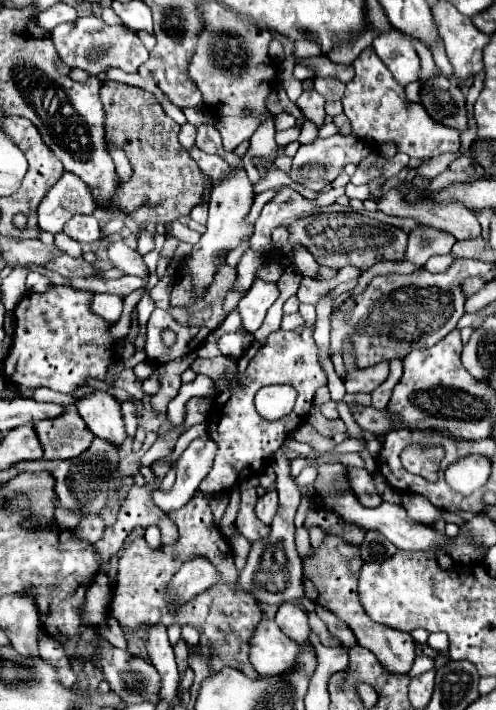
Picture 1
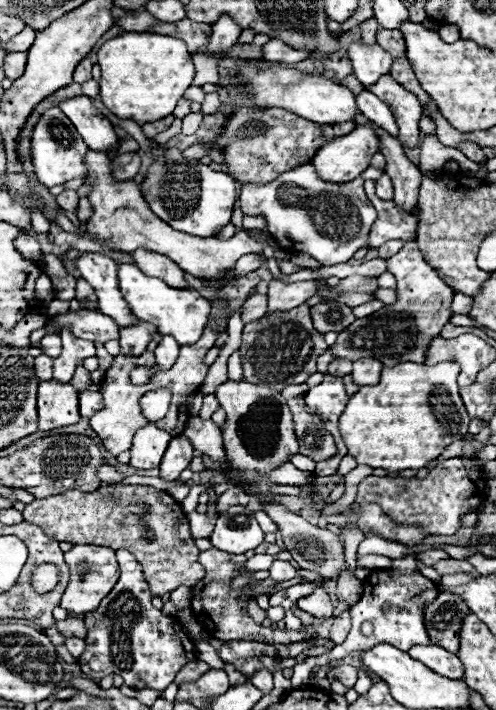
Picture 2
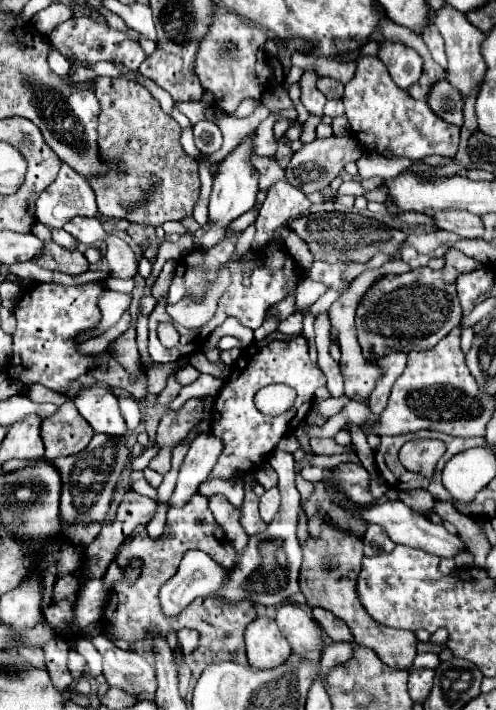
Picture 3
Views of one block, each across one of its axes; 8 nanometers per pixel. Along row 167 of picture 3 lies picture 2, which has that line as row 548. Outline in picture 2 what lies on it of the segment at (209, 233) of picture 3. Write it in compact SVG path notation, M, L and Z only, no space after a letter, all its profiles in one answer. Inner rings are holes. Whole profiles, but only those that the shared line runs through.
M230 506L218 516L210 542L228 554L244 554L264 542L264 532L248 506Z

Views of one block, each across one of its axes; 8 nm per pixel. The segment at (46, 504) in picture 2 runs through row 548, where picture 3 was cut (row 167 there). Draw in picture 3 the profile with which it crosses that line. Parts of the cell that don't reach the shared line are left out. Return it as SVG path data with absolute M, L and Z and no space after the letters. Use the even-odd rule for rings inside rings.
M96 78L94 84L96 90L96 98L100 100L102 106L102 114L100 114L100 150L102 150L102 158L106 158L112 164L112 174L106 174L106 178L88 178L92 190L96 192L96 202L98 202L98 210L108 216L108 218L124 218L136 224L152 224L152 226L160 226L168 220L182 220L186 216L192 214L194 204L198 202L198 194L200 194L200 176L198 176L198 162L188 156L184 152L184 148L180 146L180 126L174 118L170 118L158 104L158 100L142 86L142 84L134 84L126 78ZM114 158L122 158L126 162L126 174L122 174L118 170L118 166L114 166Z

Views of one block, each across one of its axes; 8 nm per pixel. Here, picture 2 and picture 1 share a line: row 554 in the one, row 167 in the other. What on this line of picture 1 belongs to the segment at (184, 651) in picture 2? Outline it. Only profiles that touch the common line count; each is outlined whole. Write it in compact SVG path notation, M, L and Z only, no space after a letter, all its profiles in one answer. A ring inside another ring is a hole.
M110 144L110 156L114 158L116 162L116 172L118 172L118 182L124 184L130 180L130 174L132 174L132 166L130 166L130 160L126 158L124 150L120 150L116 144Z

